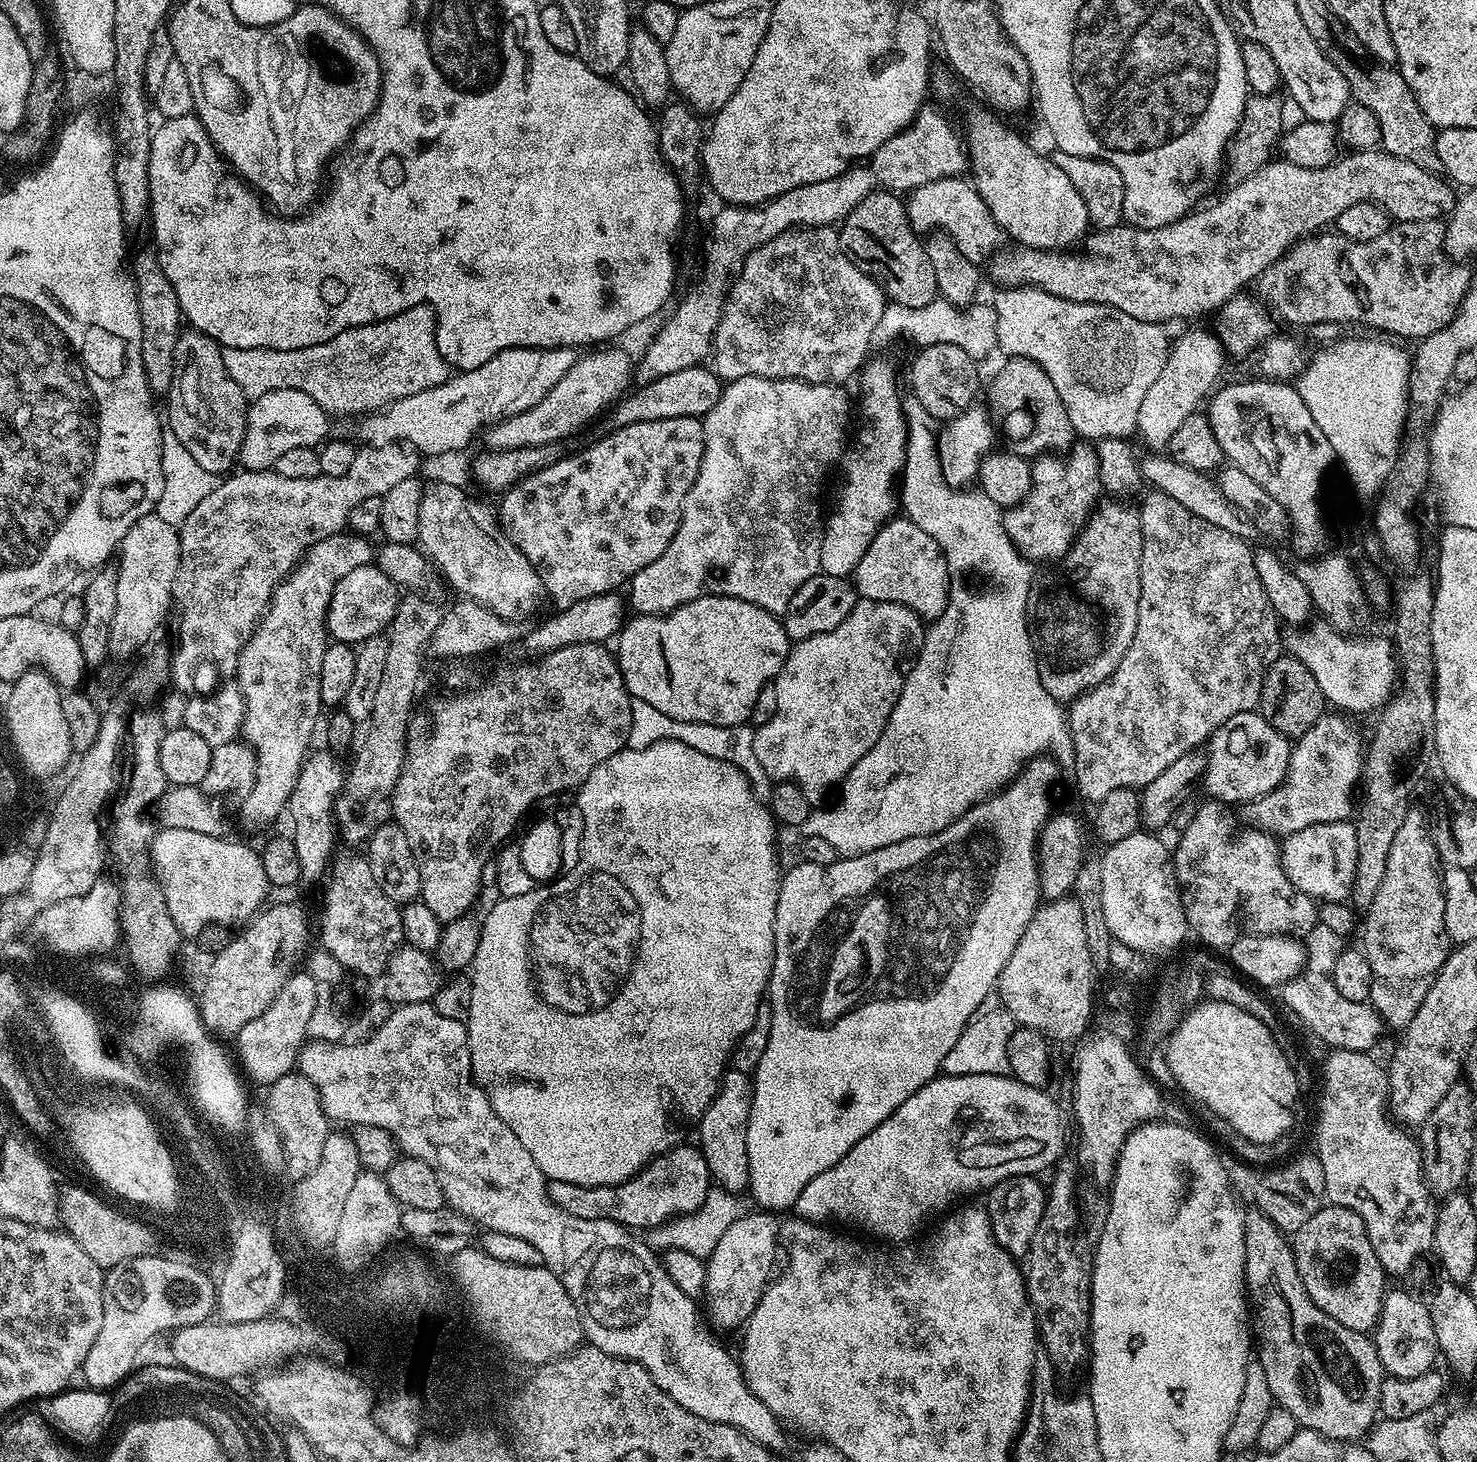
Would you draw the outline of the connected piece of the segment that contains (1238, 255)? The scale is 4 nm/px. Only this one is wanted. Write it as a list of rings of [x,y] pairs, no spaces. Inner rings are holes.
[[[1352,150],[1349,156],[1341,155],[1330,166],[1322,166],[1321,168],[1307,168],[1306,166],[1294,166],[1289,164],[1283,158],[1273,159],[1271,162],[1263,164],[1254,174],[1250,174],[1242,182],[1231,185],[1221,200],[1213,202],[1209,208],[1201,207],[1199,210],[1193,210],[1180,220],[1174,221],[1173,224],[1167,224],[1161,228],[1133,228],[1127,222],[1121,222],[1113,228],[1102,228],[1093,231],[1091,235],[1083,241],[1082,249],[1084,252],[1076,252],[1080,250],[1049,250],[1046,248],[1028,248],[1025,246],[1016,246],[1013,252],[1003,252],[997,250],[992,253],[992,259],[987,261],[986,272],[997,280],[997,285],[1019,287],[1031,286],[1046,290],[1052,296],[1058,298],[1066,298],[1070,302],[1086,302],[1087,304],[1109,304],[1112,308],[1122,310],[1122,314],[1130,314],[1130,318],[1138,318],[1142,322],[1154,322],[1155,324],[1167,325],[1168,320],[1184,320],[1187,316],[1202,316],[1206,312],[1215,313],[1221,306],[1232,296],[1241,295],[1245,291],[1244,288],[1259,280],[1263,272],[1275,262],[1278,257],[1284,255],[1293,244],[1321,231],[1323,224],[1331,225],[1342,214],[1342,210],[1349,209],[1355,203],[1374,203],[1378,207],[1384,209],[1393,221],[1408,222],[1404,220],[1436,220],[1447,217],[1455,206],[1458,196],[1454,191],[1453,185],[1441,175],[1433,172],[1422,170],[1422,166],[1414,166],[1414,162],[1406,162],[1406,158],[1398,158],[1394,154],[1383,150]]]

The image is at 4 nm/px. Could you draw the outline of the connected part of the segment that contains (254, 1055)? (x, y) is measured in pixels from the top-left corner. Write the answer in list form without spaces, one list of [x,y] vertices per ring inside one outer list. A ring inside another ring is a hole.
[[[293,971],[282,990],[278,990],[274,1002],[270,1002],[270,1006],[266,1006],[266,1010],[262,1010],[258,1018],[253,1018],[246,1022],[246,1026],[242,1026],[242,1030],[234,1038],[234,1044],[240,1055],[239,1067],[248,1080],[250,1078],[256,1084],[271,1086],[275,1080],[297,1067],[300,1049],[304,1047],[308,1036],[310,1014],[314,1011],[316,1001],[318,981],[308,972]]]

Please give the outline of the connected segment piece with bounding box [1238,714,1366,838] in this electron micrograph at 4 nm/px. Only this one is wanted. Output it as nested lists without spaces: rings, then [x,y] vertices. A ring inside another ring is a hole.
[[[1325,714],[1306,730],[1306,734],[1295,737],[1288,753],[1288,769],[1284,781],[1270,794],[1260,796],[1256,800],[1249,800],[1238,808],[1238,816],[1249,828],[1260,828],[1263,832],[1270,832],[1278,838],[1294,834],[1298,830],[1306,830],[1306,826],[1329,824],[1339,820],[1347,821],[1354,812],[1354,797],[1358,792],[1358,785],[1362,779],[1365,745],[1360,744],[1360,732],[1351,724],[1349,717],[1344,714]]]

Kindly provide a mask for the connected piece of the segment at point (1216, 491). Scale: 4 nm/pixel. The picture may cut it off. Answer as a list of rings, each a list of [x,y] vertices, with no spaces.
[[[1152,450],[1145,451],[1145,453],[1139,457],[1141,474],[1148,484],[1152,483],[1151,487],[1155,491],[1174,498],[1174,502],[1186,506],[1186,510],[1190,510],[1190,514],[1198,514],[1198,518],[1202,518],[1206,522],[1214,522],[1214,526],[1218,526],[1230,534],[1240,536],[1247,541],[1253,539],[1253,521],[1245,518],[1241,511],[1227,500],[1217,481],[1209,473],[1199,472],[1190,466],[1182,466],[1182,462],[1172,459],[1167,454],[1157,454]]]

